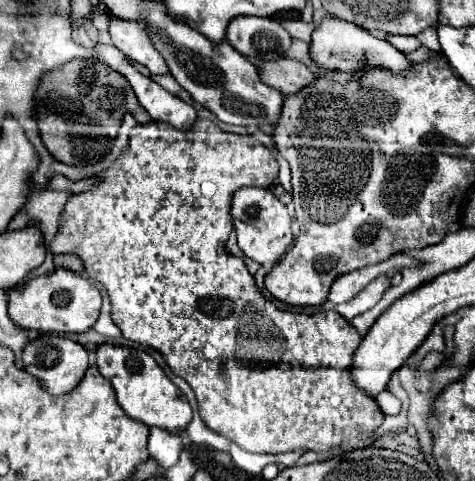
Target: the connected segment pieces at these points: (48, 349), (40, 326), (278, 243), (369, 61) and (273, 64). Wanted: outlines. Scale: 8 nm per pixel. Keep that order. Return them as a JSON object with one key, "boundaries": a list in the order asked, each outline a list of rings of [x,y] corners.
{"boundaries":[[[[42,334],[36,340],[28,342],[28,348],[24,348],[22,352],[22,364],[24,364],[24,370],[40,382],[40,388],[52,396],[70,392],[80,382],[86,368],[90,366],[88,350],[84,346],[80,346],[78,342],[72,342],[70,338],[52,336],[52,334]]],[[[56,268],[50,274],[36,276],[10,290],[8,316],[26,330],[38,332],[86,332],[98,320],[102,296],[96,286],[76,272]]],[[[240,188],[232,196],[232,224],[238,234],[238,246],[244,256],[256,260],[258,264],[270,268],[274,266],[292,244],[292,218],[286,206],[268,188]]],[[[336,16],[322,18],[322,22],[314,28],[312,42],[310,42],[310,58],[320,70],[330,70],[330,72],[338,70],[346,74],[352,74],[358,70],[362,72],[364,68],[384,68],[396,74],[408,74],[412,72],[412,66],[414,66],[414,62],[404,52],[394,48],[390,42],[376,38],[366,28],[360,28]]],[[[290,58],[268,60],[258,64],[258,68],[262,82],[280,90],[284,96],[292,96],[316,80],[316,74],[306,64]]]]}

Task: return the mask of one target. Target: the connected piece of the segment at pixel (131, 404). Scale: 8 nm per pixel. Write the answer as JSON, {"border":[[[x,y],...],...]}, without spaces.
{"border":[[[100,344],[96,348],[96,366],[98,372],[114,386],[116,400],[130,418],[146,426],[158,426],[170,432],[184,430],[186,424],[192,420],[192,408],[186,402],[184,394],[168,380],[156,360],[142,348]]]}

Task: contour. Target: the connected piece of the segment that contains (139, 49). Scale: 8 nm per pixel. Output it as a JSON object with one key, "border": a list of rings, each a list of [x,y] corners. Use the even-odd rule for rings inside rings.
{"border":[[[108,14],[108,32],[112,44],[130,60],[146,66],[150,74],[170,74],[166,60],[160,56],[160,52],[156,52],[148,36],[146,20],[124,20]]]}

